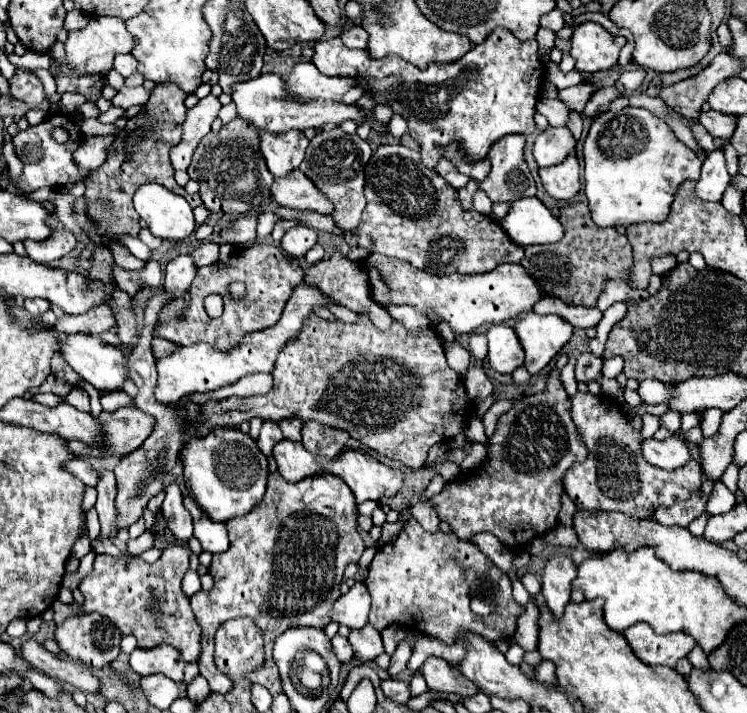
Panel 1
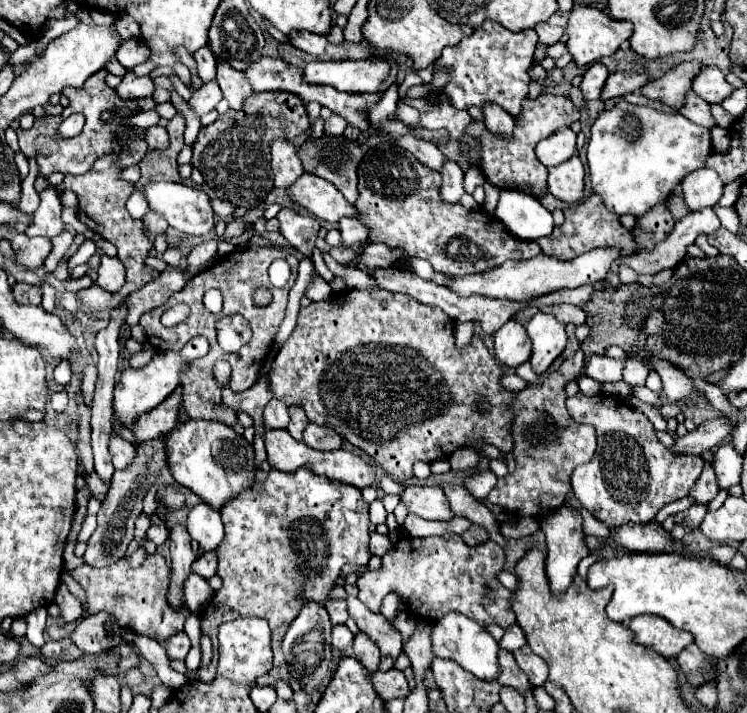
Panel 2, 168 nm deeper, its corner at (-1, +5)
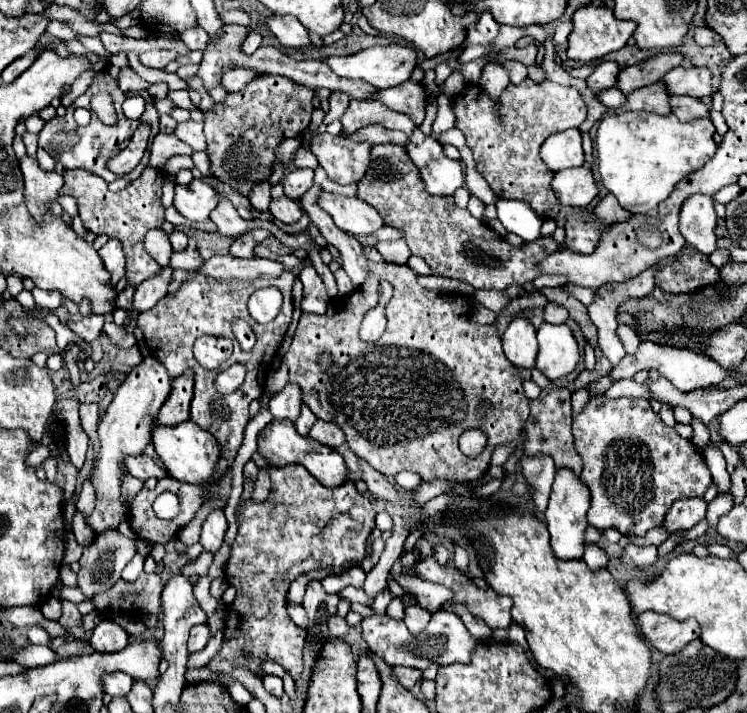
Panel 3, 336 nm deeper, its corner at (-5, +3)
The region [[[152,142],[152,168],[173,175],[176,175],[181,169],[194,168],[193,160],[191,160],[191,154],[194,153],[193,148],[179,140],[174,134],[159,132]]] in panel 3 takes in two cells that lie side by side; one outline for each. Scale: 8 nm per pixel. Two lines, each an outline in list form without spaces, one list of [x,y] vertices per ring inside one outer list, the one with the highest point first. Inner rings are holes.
[[[159,132],[153,138],[151,166],[156,170],[164,171],[164,166],[170,158],[176,155],[188,155],[194,153],[189,144],[179,140],[174,134],[162,134]]]
[[[176,155],[167,161],[164,166],[164,173],[171,173],[176,175],[181,169],[189,169],[194,168],[193,160],[191,160],[191,156],[188,155]]]

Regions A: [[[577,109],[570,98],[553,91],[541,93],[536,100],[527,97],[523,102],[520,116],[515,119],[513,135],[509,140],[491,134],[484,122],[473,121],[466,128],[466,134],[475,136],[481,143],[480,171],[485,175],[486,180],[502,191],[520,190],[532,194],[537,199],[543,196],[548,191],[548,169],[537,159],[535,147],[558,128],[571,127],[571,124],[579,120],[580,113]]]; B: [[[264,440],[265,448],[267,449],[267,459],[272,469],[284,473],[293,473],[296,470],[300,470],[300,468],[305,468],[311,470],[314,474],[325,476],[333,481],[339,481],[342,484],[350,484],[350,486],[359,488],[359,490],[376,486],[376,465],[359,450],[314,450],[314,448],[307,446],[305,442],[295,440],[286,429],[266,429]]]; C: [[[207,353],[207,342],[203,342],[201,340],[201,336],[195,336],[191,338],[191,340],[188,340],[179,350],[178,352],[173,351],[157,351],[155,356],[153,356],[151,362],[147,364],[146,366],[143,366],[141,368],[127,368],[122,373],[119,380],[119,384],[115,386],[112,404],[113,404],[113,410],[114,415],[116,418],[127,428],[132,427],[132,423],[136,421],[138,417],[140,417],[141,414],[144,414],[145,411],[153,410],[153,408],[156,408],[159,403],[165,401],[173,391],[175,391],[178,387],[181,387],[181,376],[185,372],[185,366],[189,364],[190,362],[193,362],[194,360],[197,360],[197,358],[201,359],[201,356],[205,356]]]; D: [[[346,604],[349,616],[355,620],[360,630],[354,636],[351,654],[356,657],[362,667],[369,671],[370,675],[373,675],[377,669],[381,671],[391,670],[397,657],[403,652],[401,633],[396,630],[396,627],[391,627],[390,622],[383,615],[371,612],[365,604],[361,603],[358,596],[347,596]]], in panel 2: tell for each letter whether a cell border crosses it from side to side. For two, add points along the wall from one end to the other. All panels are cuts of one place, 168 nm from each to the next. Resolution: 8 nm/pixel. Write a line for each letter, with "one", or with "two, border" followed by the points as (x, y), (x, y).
A: one
B: one
C: one
D: two, border (359, 631), (365, 633), (376, 644), (379, 651), (378, 668)

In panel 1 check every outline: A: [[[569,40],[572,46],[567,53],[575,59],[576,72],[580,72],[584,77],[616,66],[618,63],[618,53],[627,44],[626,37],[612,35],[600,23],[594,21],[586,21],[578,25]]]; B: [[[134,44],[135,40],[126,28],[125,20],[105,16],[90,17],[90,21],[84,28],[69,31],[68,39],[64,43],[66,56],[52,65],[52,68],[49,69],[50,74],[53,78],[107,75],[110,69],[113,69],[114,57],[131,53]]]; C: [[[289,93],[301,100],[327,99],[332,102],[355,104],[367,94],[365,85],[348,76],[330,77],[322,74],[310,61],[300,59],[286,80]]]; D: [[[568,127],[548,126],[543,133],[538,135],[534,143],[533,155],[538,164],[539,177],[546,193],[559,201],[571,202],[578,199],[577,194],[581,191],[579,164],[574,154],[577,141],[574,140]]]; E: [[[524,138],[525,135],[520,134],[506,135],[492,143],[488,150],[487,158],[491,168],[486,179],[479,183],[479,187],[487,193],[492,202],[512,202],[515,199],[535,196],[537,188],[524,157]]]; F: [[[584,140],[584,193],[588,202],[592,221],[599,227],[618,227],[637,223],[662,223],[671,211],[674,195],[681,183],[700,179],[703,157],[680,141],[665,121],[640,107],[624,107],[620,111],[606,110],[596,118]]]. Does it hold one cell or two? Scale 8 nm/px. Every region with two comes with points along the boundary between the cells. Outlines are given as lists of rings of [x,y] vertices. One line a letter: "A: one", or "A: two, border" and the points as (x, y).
A: one
B: one
C: one
D: two, border (573, 153), (555, 165), (540, 168)
E: one
F: one

